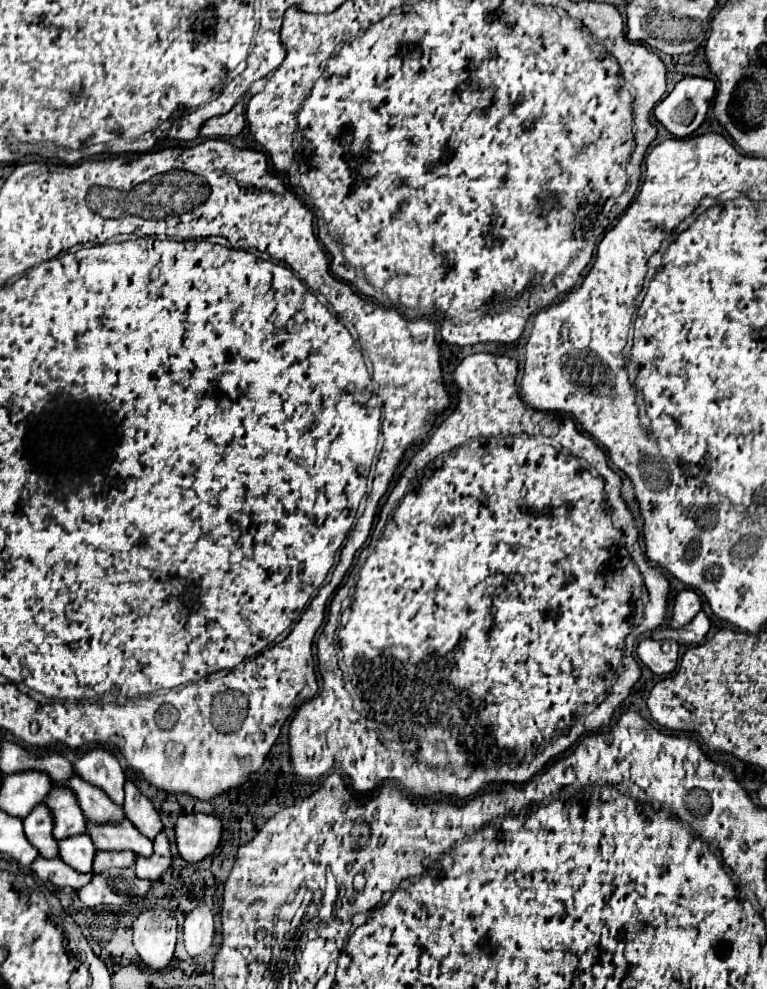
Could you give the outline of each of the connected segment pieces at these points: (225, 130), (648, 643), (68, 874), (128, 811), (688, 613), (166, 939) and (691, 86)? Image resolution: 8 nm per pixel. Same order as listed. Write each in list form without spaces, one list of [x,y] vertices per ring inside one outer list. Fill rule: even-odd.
[[[237,101],[235,107],[221,115],[221,117],[213,117],[207,123],[203,123],[203,127],[199,129],[199,135],[209,139],[209,137],[233,137],[239,135],[245,127],[245,117],[243,117],[243,103]]]
[[[643,639],[637,647],[637,655],[655,675],[669,675],[677,665],[679,645],[675,641]]]
[[[37,857],[31,869],[39,875],[41,881],[51,881],[57,887],[73,887],[79,889],[93,879],[93,873],[79,873],[61,859],[45,859]]]
[[[133,781],[125,783],[125,817],[149,839],[155,839],[157,833],[163,831],[163,823],[161,823],[161,815],[159,811],[153,807],[153,803],[137,789],[137,785]]]
[[[685,589],[677,595],[675,599],[675,607],[673,607],[673,615],[671,615],[671,621],[669,625],[673,629],[681,629],[685,627],[687,623],[693,621],[693,617],[701,611],[701,597],[691,591],[691,589]]]
[[[149,909],[133,923],[133,943],[143,959],[155,971],[163,971],[175,953],[177,921],[171,911]]]
[[[685,77],[657,105],[655,117],[675,137],[689,137],[705,119],[715,97],[715,83],[705,77]]]

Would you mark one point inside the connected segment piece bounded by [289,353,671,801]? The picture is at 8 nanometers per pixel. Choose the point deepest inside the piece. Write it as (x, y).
(498, 567)

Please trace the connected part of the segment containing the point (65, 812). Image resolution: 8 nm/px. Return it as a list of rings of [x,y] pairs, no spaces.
[[[55,787],[45,805],[53,811],[53,817],[57,819],[57,827],[53,829],[53,835],[57,835],[57,839],[85,833],[87,819],[77,803],[75,793],[69,787]]]

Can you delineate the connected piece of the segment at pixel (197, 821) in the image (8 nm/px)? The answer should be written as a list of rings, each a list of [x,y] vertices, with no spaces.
[[[191,813],[177,819],[175,831],[181,857],[189,863],[197,863],[219,847],[223,835],[223,821],[215,815]]]

